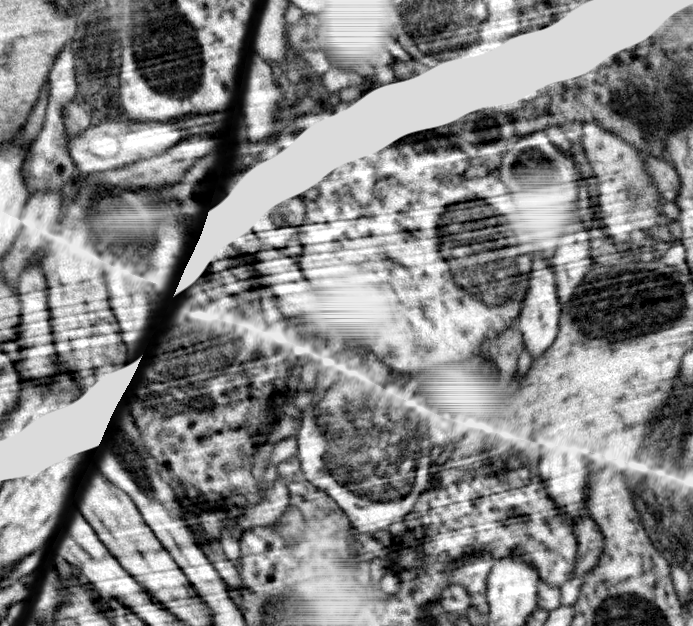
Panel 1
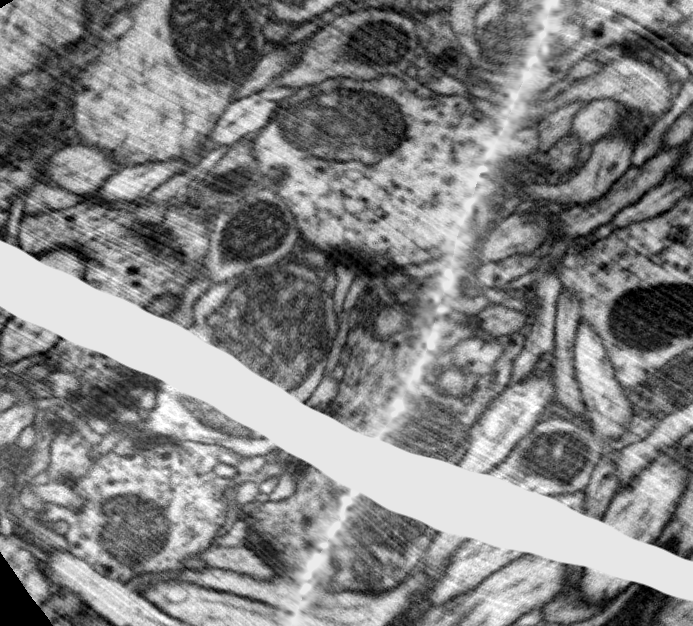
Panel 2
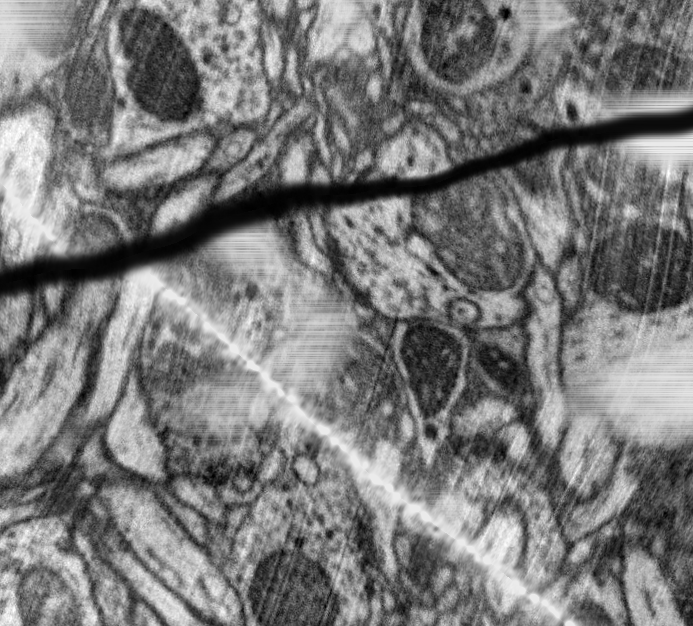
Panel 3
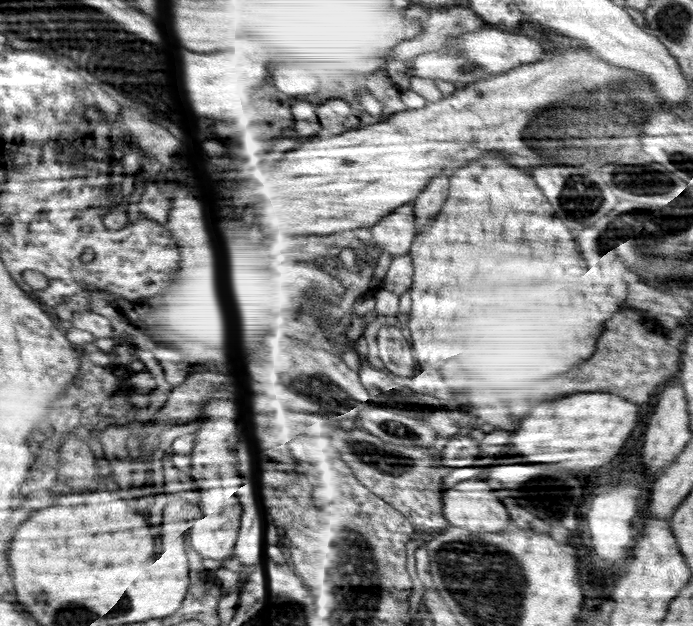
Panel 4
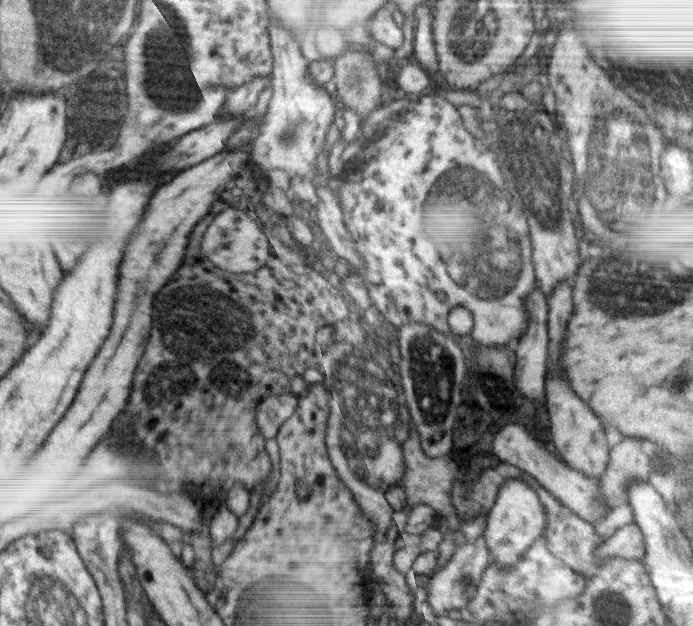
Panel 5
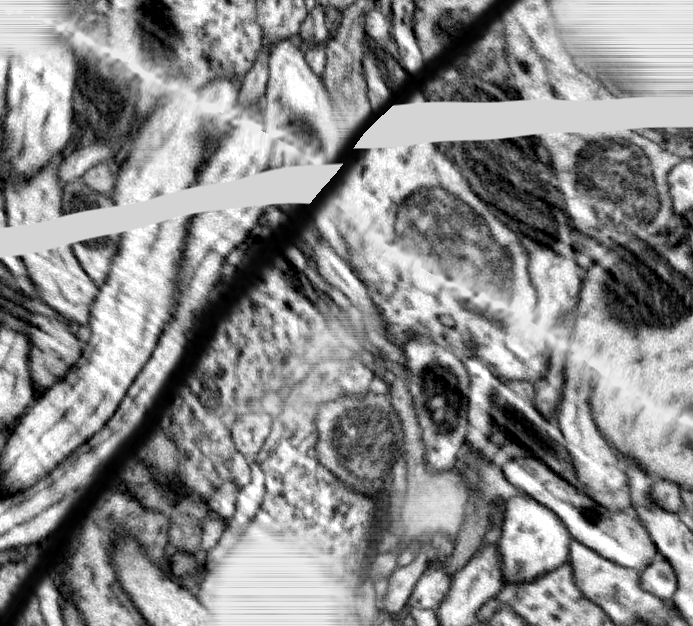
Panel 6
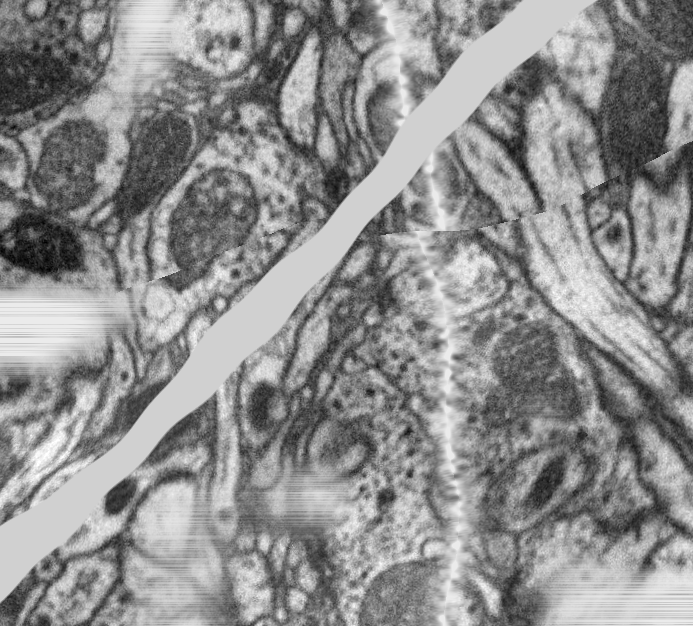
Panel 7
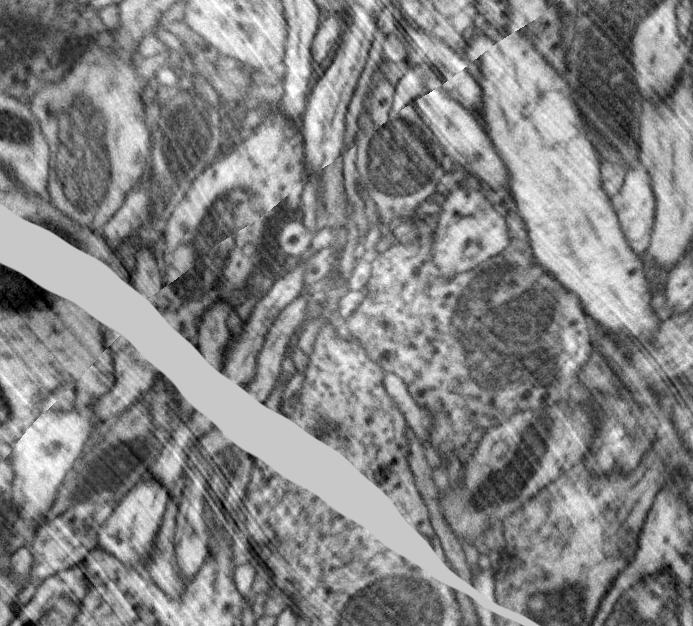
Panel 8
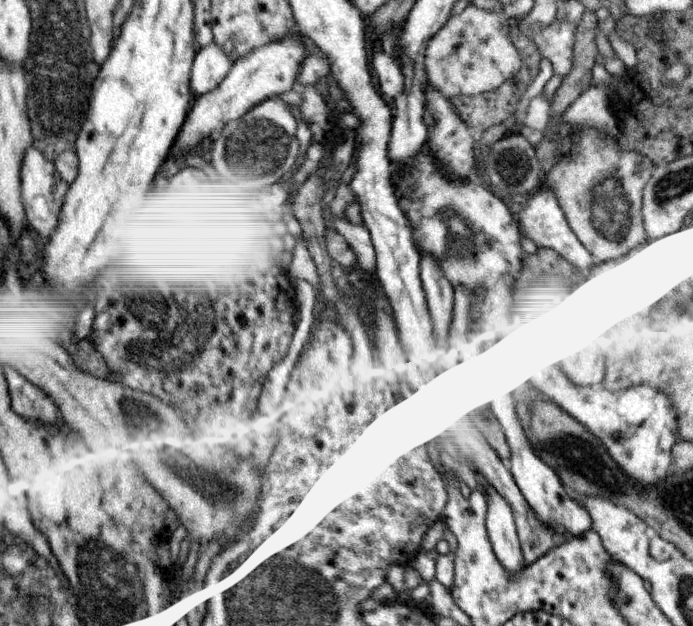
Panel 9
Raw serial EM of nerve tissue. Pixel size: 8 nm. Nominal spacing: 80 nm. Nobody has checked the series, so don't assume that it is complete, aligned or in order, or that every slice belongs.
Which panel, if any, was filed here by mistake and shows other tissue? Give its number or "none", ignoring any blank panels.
4

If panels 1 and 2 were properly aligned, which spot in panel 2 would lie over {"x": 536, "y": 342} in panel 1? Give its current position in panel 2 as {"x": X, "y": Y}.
{"x": 235, "y": 126}

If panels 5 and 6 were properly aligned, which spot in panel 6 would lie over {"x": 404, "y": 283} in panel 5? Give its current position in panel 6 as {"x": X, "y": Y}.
{"x": 406, "y": 314}

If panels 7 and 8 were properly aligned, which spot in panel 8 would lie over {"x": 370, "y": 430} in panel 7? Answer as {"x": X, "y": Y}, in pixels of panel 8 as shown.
{"x": 357, "y": 405}

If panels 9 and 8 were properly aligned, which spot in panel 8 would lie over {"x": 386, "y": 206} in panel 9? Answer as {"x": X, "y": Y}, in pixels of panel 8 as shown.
{"x": 267, "y": 231}

